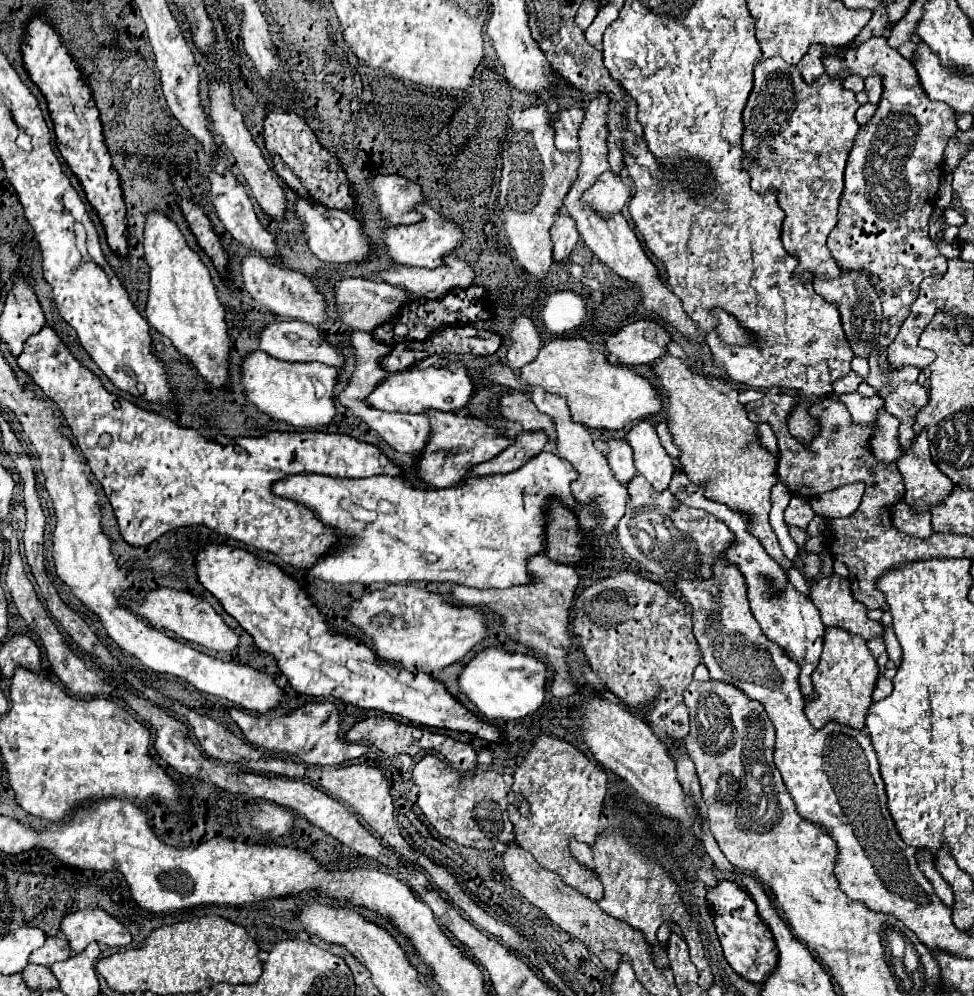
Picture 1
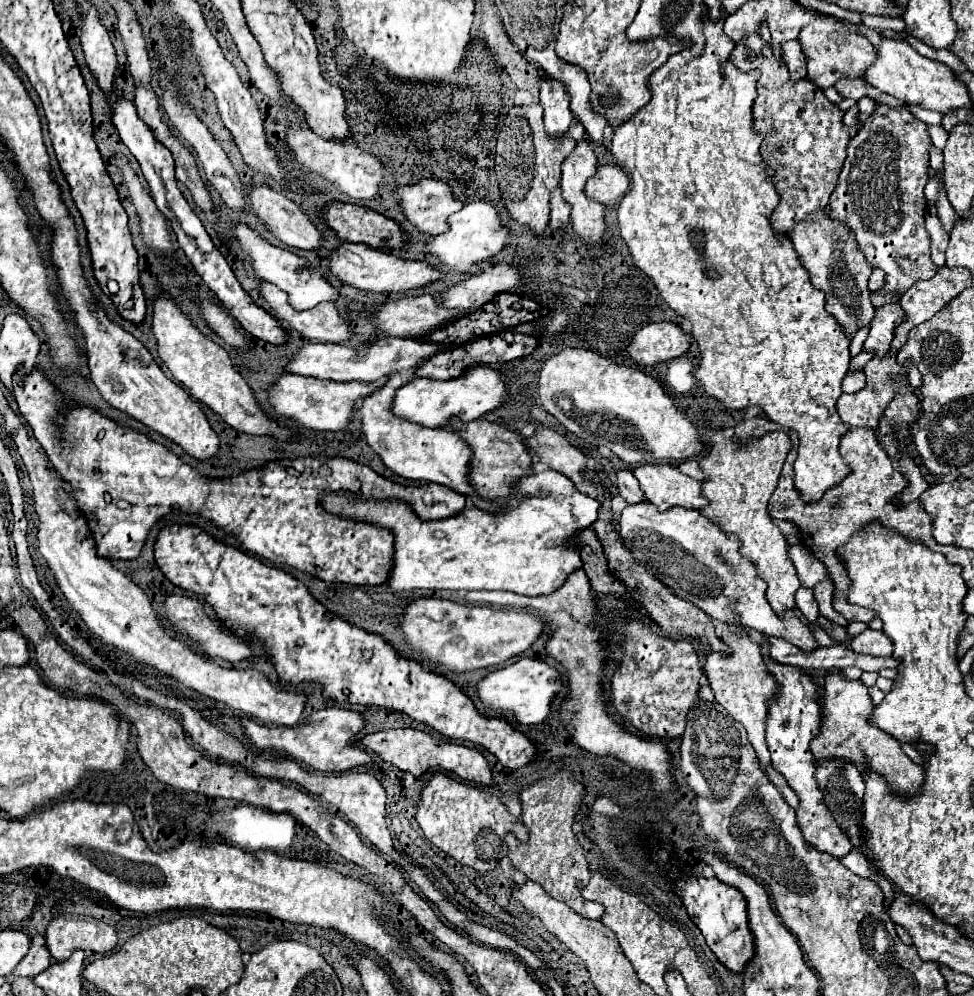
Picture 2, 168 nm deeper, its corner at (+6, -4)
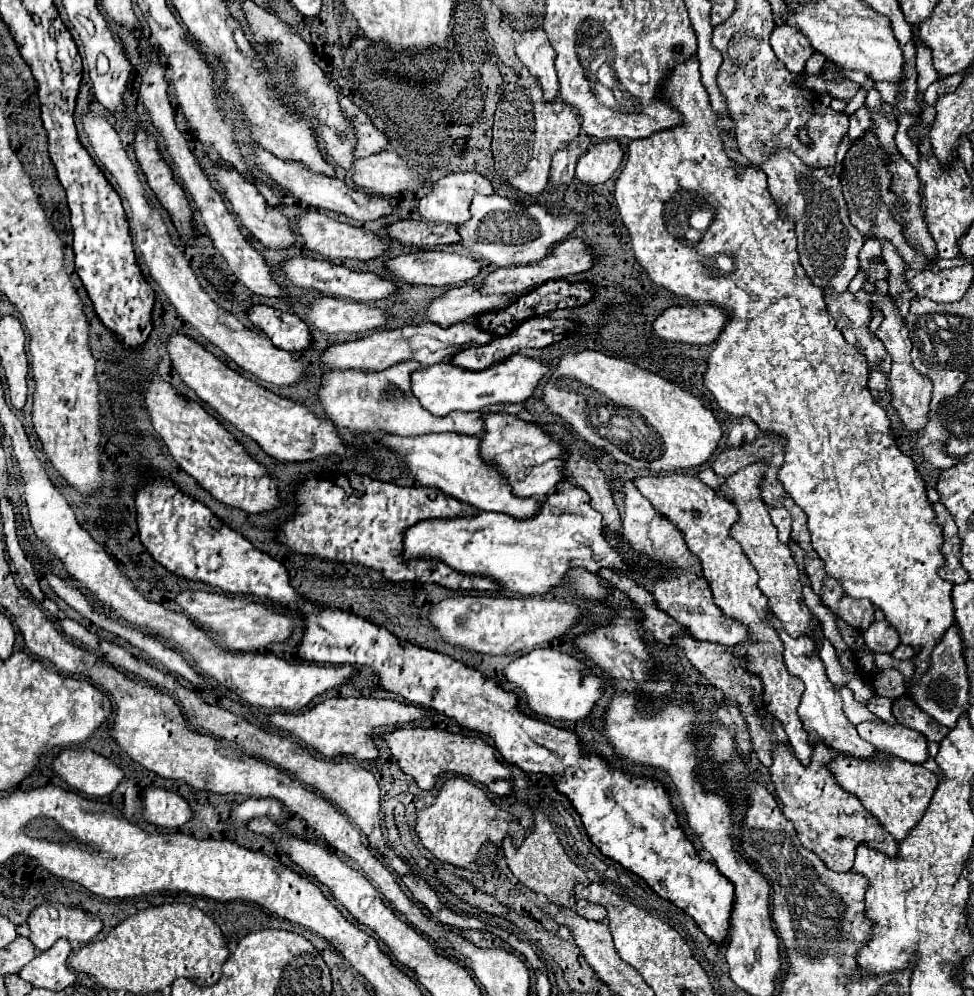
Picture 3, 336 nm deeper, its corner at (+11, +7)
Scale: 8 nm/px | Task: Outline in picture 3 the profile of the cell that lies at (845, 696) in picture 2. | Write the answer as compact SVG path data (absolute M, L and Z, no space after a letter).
M834 751L832 761L826 767L830 769L838 785L856 795L862 805L870 813L874 813L882 821L882 825L896 837L896 841L906 837L906 833L922 819L922 813L938 785L938 777L932 771L926 771L922 765L908 763L896 755L880 751L876 751L870 759L850 757Z

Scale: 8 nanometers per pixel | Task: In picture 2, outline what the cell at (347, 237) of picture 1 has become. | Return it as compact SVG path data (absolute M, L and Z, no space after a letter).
M343 242L341 250L333 252L329 256L329 270L345 284L351 284L361 290L373 290L373 292L405 292L405 290L417 290L427 284L433 284L441 278L441 272L427 262L415 262L415 260L401 260L397 256L373 250L365 244L351 244Z

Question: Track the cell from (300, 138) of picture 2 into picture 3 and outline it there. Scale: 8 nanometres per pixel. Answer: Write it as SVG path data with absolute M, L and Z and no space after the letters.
M382 151L354 161L352 183L368 193L394 195L404 189L418 189L422 179L420 171L410 169L394 151Z

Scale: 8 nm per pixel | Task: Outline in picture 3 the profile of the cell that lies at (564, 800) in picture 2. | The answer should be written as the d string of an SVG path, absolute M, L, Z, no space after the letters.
M538 807L534 809L534 827L532 827L530 835L524 839L524 843L520 847L514 847L512 839L506 837L502 841L502 851L504 851L504 857L506 857L508 867L514 873L514 877L518 881L522 881L528 889L544 893L552 903L570 907L572 911L576 911L578 915L582 915L586 919L604 919L606 917L606 909L602 905L596 905L596 903L590 903L586 899L576 899L574 897L574 893L572 893L574 885L588 883L588 877L566 855L562 843L558 839L558 833L554 831L554 825L552 825L550 817L542 809L538 809Z

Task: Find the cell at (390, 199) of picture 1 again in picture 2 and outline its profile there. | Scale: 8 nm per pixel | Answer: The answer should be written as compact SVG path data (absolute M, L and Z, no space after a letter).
M421 180L415 186L401 186L393 194L405 212L405 218L419 230L437 236L447 232L447 218L463 208L451 188L441 180Z

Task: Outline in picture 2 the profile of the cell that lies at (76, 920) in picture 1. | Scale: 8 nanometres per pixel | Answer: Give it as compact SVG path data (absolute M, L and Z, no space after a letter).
M61 914L47 924L45 946L55 960L67 960L73 950L89 950L97 954L107 954L115 948L115 930L89 916L69 916Z

